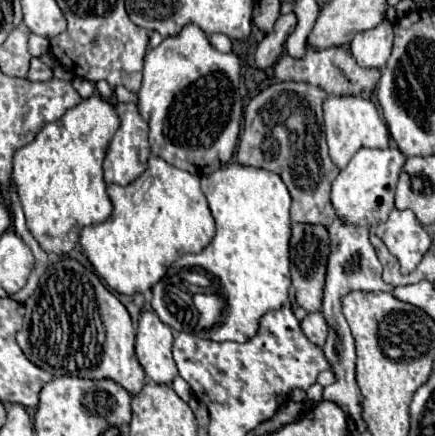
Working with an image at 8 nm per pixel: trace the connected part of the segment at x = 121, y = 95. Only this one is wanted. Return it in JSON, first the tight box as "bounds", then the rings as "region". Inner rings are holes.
{"bounds":[115,86,139,104],"region":[[[115,86],[115,100],[117,102],[133,102],[133,104],[139,104],[137,102],[137,94],[135,92],[131,92],[131,90],[127,90],[125,86]]]}

